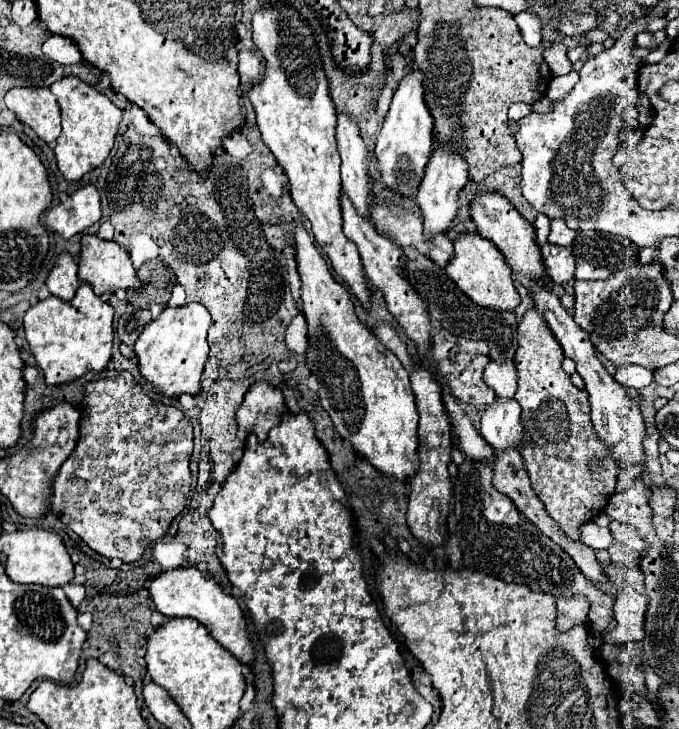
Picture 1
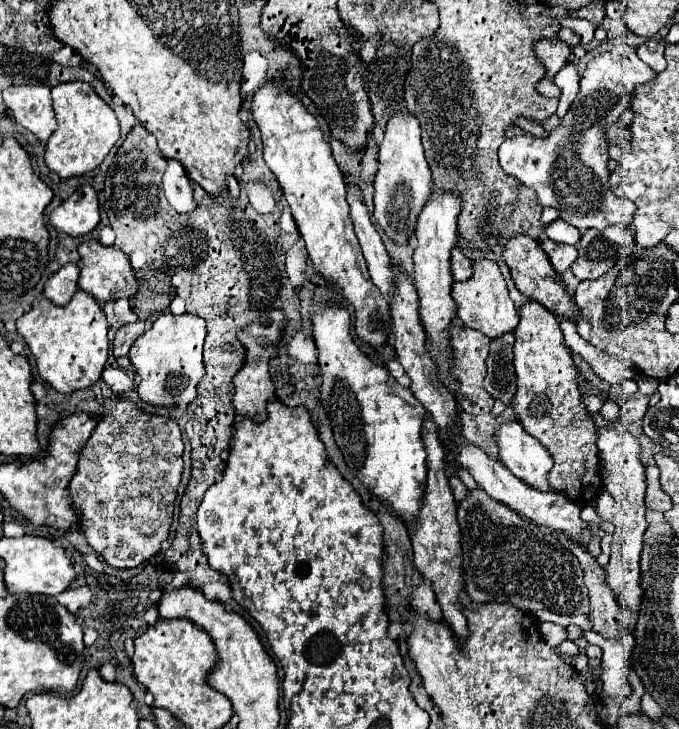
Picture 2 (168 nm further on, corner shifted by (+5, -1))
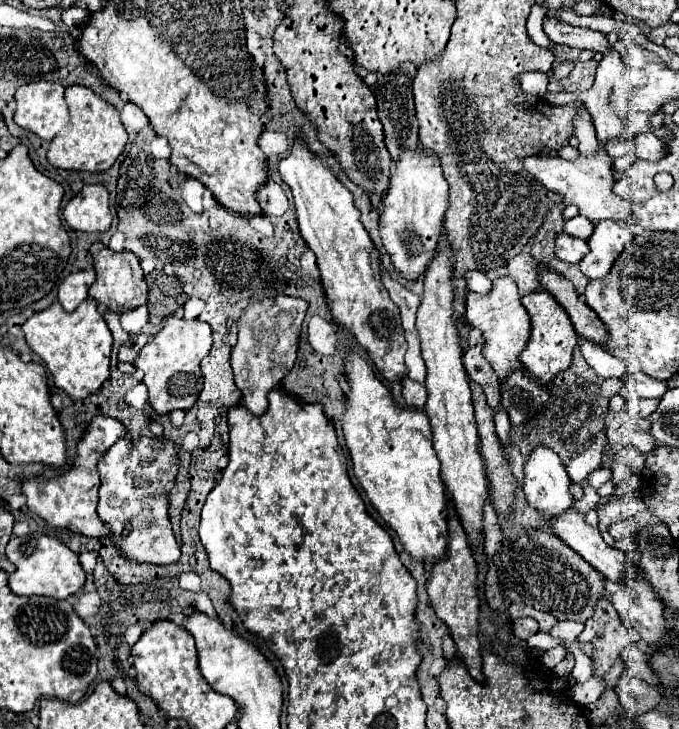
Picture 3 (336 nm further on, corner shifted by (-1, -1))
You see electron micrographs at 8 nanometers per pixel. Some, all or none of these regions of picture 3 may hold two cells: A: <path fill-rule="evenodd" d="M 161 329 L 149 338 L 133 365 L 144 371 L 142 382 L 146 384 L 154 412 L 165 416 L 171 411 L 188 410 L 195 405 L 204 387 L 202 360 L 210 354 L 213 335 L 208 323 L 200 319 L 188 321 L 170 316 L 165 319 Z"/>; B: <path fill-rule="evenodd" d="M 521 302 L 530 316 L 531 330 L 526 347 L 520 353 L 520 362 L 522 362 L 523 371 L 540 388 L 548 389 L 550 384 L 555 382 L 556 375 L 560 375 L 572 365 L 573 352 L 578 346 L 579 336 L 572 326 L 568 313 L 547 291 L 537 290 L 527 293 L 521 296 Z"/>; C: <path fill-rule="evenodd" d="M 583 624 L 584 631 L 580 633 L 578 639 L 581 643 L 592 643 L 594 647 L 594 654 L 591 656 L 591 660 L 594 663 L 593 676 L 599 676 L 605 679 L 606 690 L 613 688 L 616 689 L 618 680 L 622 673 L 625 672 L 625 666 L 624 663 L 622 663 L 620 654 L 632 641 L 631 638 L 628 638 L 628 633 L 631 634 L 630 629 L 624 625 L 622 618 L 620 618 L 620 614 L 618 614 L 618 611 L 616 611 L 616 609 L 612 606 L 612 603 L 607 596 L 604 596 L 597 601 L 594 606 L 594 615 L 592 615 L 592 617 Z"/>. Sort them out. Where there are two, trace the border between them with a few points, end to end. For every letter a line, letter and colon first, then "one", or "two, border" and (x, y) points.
A: one
B: one
C: one

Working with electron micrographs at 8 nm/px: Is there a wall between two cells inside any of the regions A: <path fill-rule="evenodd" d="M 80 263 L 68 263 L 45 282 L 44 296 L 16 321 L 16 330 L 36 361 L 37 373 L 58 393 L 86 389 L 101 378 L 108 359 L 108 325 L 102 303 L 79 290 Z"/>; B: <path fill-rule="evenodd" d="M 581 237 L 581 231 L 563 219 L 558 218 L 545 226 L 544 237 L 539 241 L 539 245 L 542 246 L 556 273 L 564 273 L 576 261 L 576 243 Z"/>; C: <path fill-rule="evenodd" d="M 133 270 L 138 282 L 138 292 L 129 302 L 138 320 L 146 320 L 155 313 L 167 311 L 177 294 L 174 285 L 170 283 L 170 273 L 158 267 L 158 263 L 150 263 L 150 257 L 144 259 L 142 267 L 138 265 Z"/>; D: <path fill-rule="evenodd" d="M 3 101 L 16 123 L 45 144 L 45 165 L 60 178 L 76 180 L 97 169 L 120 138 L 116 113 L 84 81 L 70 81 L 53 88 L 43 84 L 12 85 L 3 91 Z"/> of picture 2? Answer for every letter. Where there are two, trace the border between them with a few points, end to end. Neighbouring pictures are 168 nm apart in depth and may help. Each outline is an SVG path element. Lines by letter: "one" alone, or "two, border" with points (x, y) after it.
A: two, border (78, 289), (62, 305), (46, 298)
B: two, border (544, 237), (546, 236), (557, 242), (573, 244), (575, 246)
C: one
D: two, border (51, 88), (50, 95), (56, 127), (47, 139), (46, 144)

